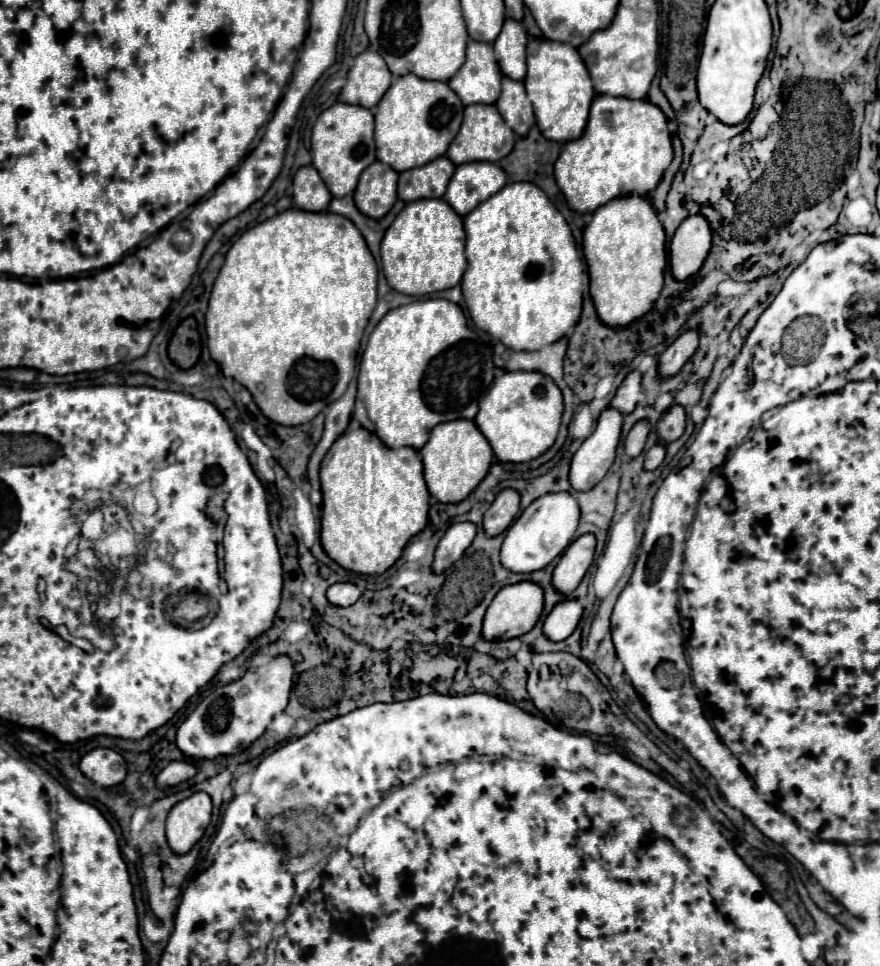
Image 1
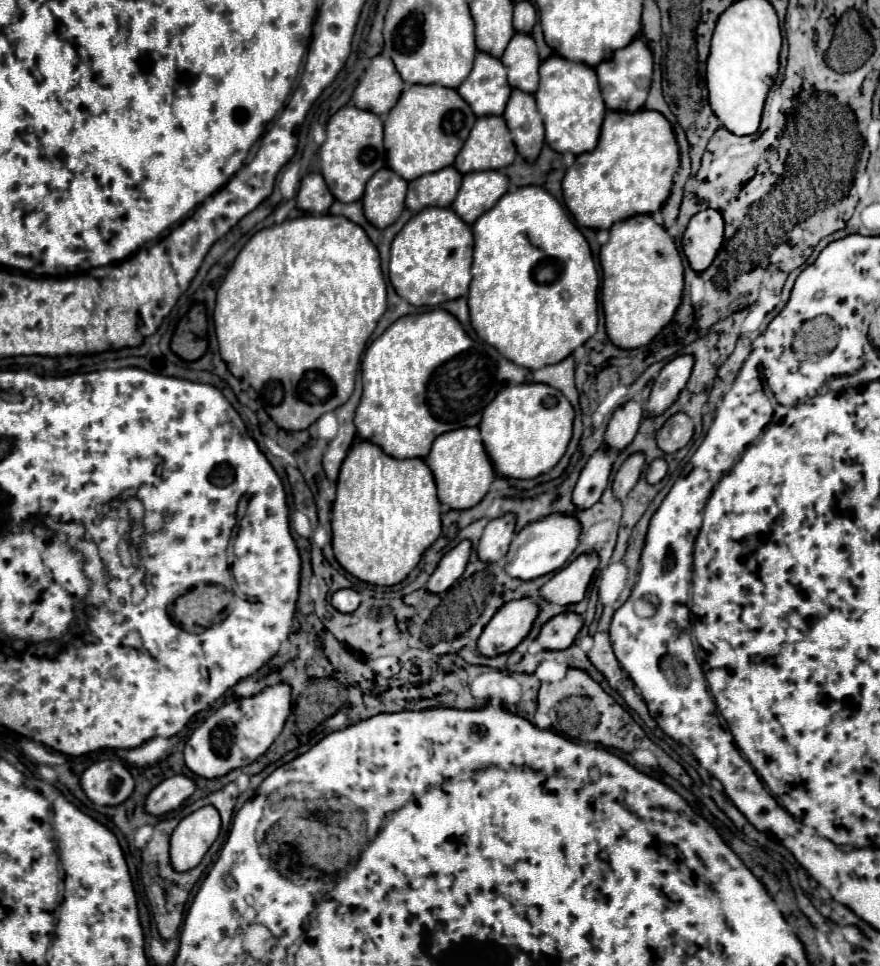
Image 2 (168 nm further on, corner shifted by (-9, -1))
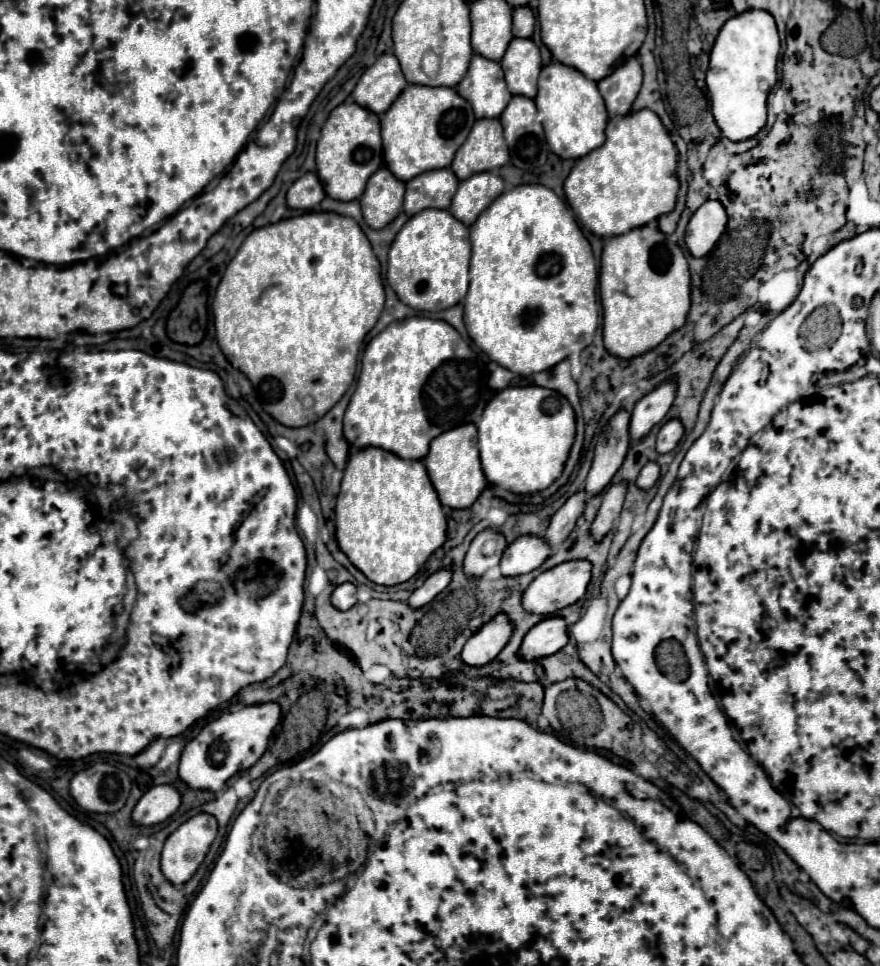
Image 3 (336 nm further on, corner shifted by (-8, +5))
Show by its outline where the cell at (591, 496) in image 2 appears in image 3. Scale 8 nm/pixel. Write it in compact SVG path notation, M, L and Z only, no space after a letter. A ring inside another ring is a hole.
M582 487L554 513L554 517L550 521L550 527L544 533L544 539L550 545L558 545L570 535L570 531L576 525L576 519L584 513L586 501L588 501L588 495L584 495L584 487Z

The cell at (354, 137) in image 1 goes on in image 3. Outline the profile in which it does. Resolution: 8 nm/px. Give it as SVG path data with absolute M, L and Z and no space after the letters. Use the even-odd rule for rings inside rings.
M344 101L328 115L318 147L316 147L316 173L326 189L326 195L338 201L354 201L364 193L368 177L382 167L382 139L380 119L376 113L360 107L354 101Z

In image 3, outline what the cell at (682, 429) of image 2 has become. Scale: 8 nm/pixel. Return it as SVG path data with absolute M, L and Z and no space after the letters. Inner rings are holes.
M670 419L666 421L656 437L656 451L658 453L670 453L682 439L684 435L684 425L680 419Z

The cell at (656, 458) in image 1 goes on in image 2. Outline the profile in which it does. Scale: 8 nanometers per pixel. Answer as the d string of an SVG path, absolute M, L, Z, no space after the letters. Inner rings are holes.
M657 459L657 461L649 463L649 467L645 471L645 479L647 479L647 483L653 485L653 483L659 483L665 477L665 473L667 473L667 463L663 459Z

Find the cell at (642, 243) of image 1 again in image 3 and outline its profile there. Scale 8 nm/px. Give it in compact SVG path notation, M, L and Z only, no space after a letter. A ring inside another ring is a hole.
M654 225L606 239L600 261L604 345L622 359L642 355L680 329L690 309L690 273L682 249Z

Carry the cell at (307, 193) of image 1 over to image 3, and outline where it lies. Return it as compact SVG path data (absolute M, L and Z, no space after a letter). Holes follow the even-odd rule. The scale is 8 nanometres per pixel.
M304 173L300 179L296 179L292 183L292 187L286 193L288 199L288 207L292 209L304 209L304 211L312 211L316 209L322 199L324 199L324 187L320 183L320 179L316 179L316 173Z

